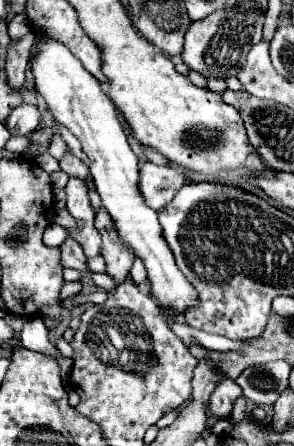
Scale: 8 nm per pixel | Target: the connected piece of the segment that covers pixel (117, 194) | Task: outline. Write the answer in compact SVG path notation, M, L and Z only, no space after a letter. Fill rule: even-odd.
M38 37L34 49L36 55L30 59L30 69L34 75L36 91L44 97L56 121L66 125L82 143L82 149L90 159L88 167L96 191L102 199L104 209L114 221L114 229L120 241L134 253L134 257L142 259L146 267L150 297L158 303L162 311L172 311L174 315L198 307L198 291L174 263L174 255L158 223L158 213L144 203L144 197L138 187L138 157L126 141L126 133L122 129L114 103L108 99L100 83L82 67L82 63L62 43L58 45L52 39Z

